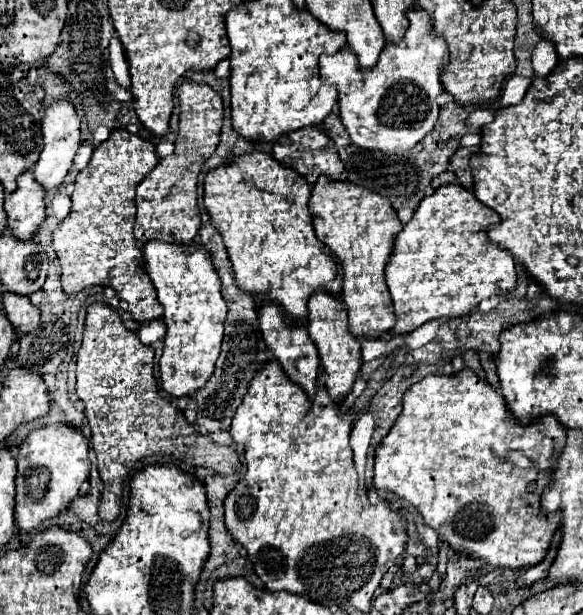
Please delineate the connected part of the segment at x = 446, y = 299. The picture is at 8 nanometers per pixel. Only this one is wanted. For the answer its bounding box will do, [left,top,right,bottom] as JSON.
[386,185,516,335]

